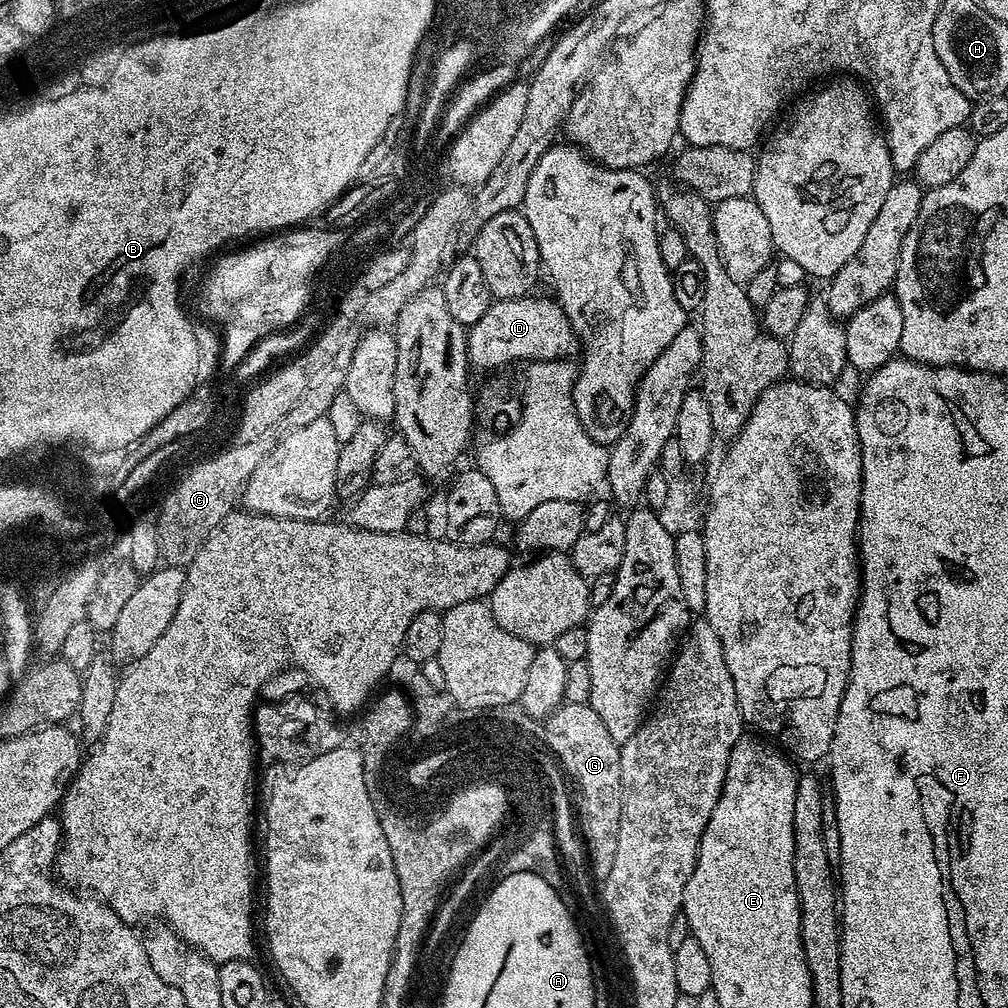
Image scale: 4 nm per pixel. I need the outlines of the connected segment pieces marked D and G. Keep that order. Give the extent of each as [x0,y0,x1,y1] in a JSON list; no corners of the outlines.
[[467,294,578,368],[543,702,622,882]]

